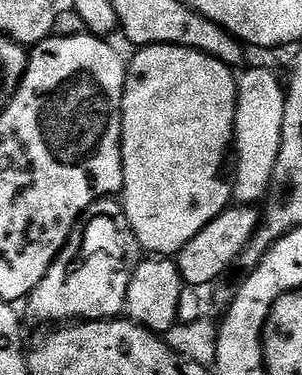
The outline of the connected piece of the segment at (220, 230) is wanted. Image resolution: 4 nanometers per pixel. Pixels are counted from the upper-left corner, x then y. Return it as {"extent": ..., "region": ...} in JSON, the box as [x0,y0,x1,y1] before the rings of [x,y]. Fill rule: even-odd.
{"extent":[176,204,260,287],"region":[[[235,204],[227,207],[208,227],[204,227],[187,243],[176,255],[178,270],[183,282],[190,287],[213,286],[218,278],[227,276],[231,272],[230,267],[241,258],[244,247],[252,239],[260,224],[260,213],[257,208]]]}

